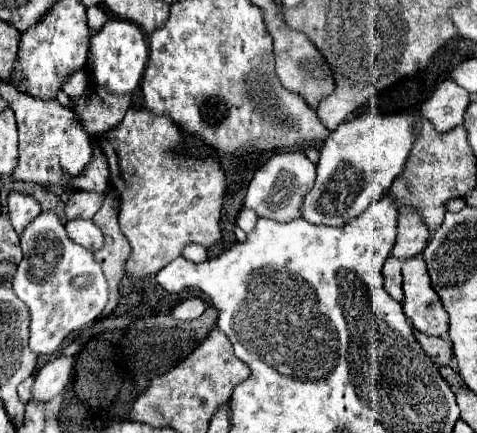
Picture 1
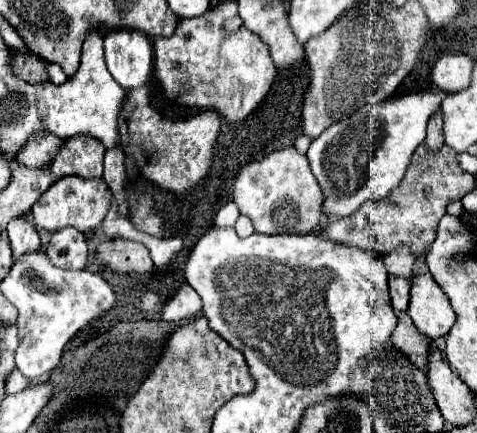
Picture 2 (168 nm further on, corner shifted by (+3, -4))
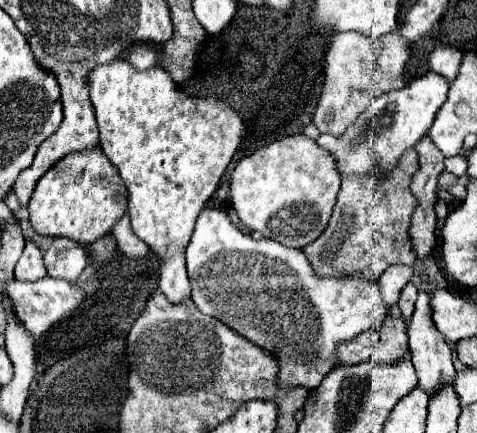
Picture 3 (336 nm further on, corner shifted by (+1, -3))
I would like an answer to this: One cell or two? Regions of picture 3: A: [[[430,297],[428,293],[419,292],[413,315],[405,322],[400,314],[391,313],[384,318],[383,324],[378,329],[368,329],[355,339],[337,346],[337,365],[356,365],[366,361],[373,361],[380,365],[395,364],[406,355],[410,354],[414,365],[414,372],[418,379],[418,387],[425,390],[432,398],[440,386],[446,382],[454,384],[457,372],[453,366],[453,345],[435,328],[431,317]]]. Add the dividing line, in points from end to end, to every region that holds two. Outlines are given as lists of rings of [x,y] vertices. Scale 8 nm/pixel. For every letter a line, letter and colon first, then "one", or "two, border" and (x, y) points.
A: two, border (408, 322), (407, 342), (410, 353)

